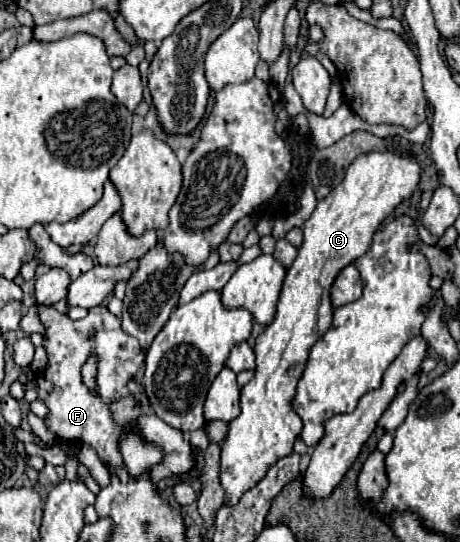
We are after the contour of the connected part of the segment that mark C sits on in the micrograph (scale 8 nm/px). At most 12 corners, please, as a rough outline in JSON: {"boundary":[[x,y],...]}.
{"boundary":[[401,152],[359,156],[317,202],[255,340],[221,442],[235,506],[293,452],[307,352],[331,286],[419,184]]}

